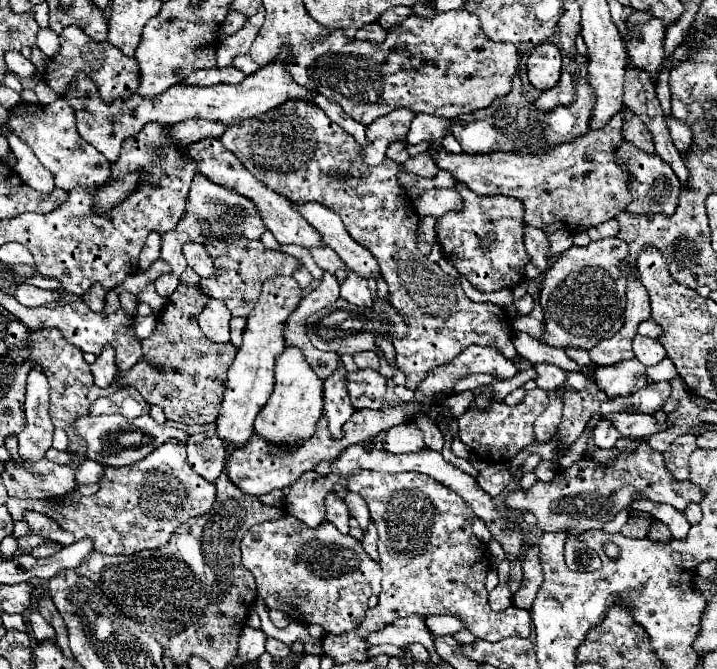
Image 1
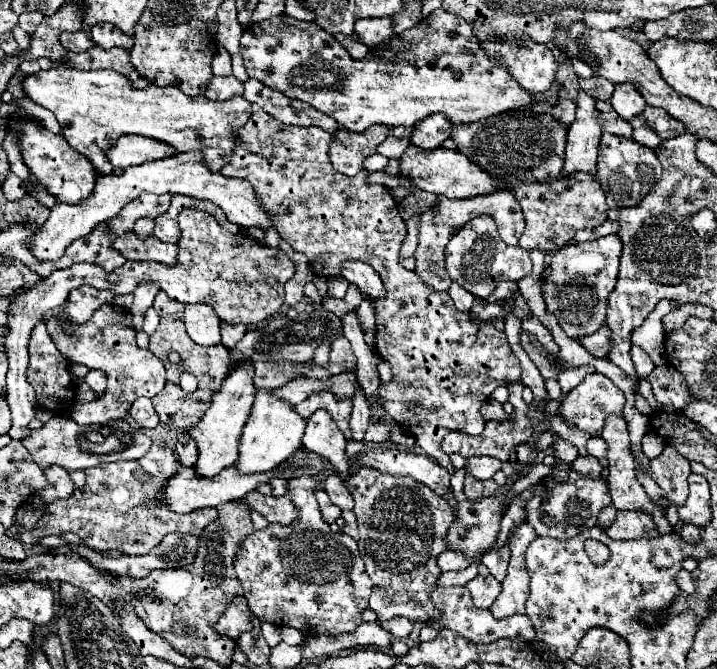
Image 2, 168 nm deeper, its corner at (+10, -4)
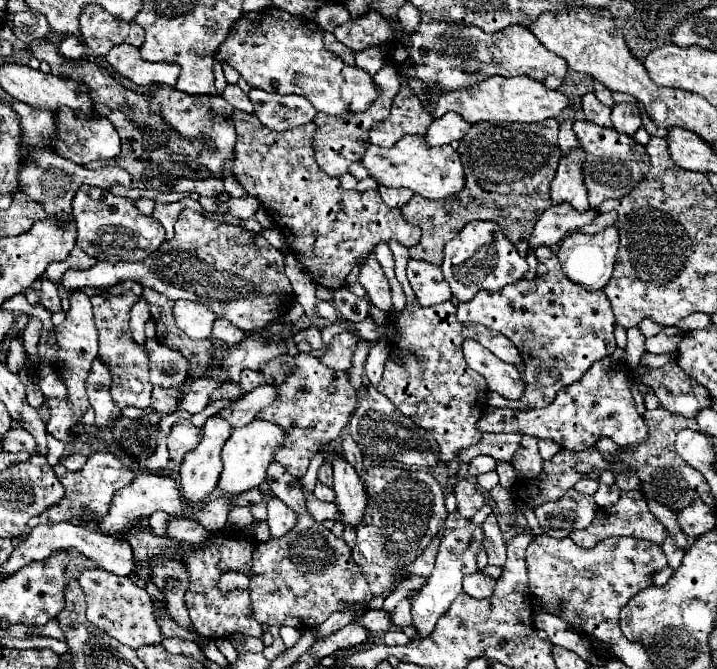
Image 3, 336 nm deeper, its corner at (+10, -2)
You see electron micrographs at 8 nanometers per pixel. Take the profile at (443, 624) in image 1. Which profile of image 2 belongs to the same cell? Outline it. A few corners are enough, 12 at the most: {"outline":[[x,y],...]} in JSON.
{"outline":[[396,617],[382,625],[402,641],[414,629],[414,621]]}

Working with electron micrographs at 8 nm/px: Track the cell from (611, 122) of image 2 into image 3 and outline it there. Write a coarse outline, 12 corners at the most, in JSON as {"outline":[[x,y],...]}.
{"outline":[[594,93],[582,97],[586,121],[612,127],[610,107]]}

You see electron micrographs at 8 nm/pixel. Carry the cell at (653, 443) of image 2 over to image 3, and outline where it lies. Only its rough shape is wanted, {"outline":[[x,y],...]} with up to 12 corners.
{"outline":[[592,363],[552,405],[486,407],[480,433],[552,439],[570,451],[602,437],[644,441],[628,369]]}

